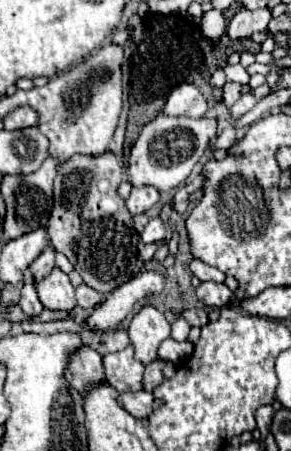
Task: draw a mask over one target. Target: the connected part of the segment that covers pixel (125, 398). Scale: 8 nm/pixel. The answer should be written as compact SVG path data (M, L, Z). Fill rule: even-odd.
M128 391L128 393L120 393L120 403L136 419L144 419L156 407L160 407L160 401L156 401L152 397L152 393L148 393L148 391L136 391L136 393L130 393Z

